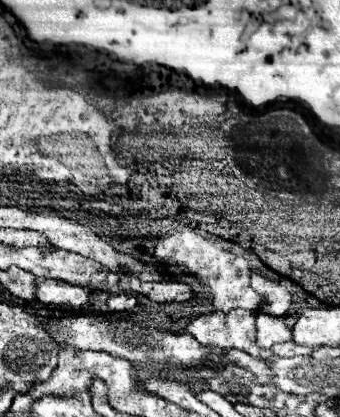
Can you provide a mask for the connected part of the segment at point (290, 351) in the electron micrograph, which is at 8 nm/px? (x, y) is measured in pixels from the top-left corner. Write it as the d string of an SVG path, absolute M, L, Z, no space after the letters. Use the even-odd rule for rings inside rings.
M289 340L289 342L283 342L283 344L275 344L273 348L271 348L277 356L299 356L299 354L303 354L303 356L309 356L309 352L313 352L313 348L309 348L309 346L297 346L293 340Z

